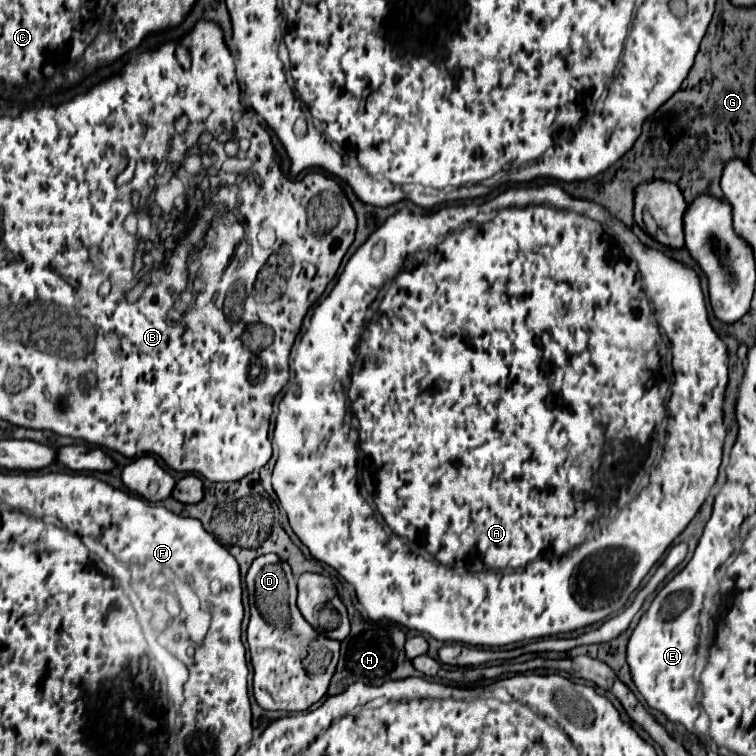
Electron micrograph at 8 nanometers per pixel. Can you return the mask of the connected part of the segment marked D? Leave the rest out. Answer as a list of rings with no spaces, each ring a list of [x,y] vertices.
[[[278,554],[258,556],[246,574],[250,624],[248,648],[254,668],[254,698],[264,710],[304,712],[328,690],[340,642],[318,634],[296,608],[296,578]]]

